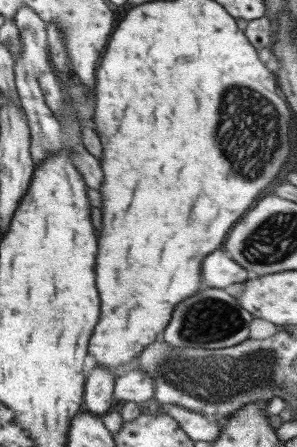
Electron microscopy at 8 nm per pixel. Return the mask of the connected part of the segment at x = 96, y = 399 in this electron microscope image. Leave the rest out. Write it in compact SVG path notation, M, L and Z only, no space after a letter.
M96 365L90 372L84 389L84 404L88 412L101 415L110 413L113 402L116 399L113 395L115 376L102 365Z

